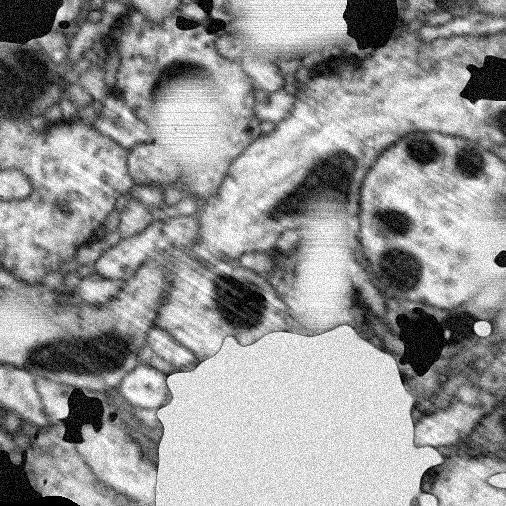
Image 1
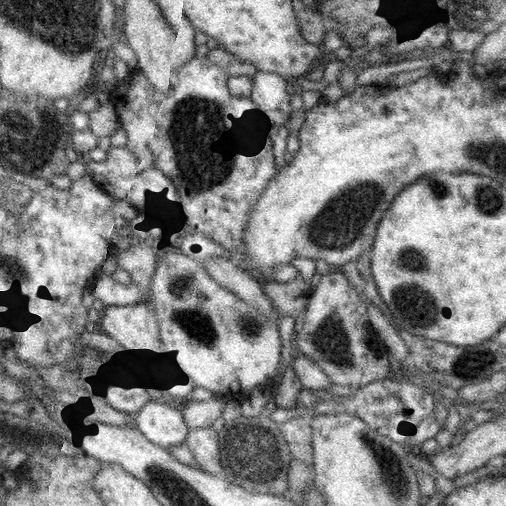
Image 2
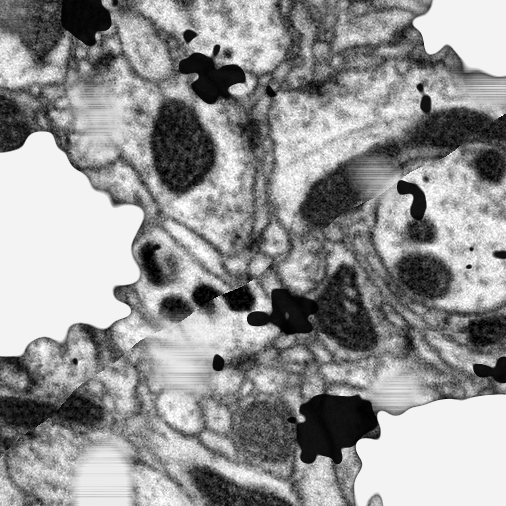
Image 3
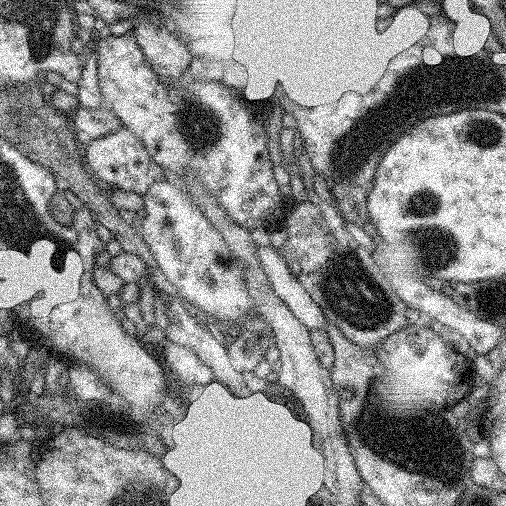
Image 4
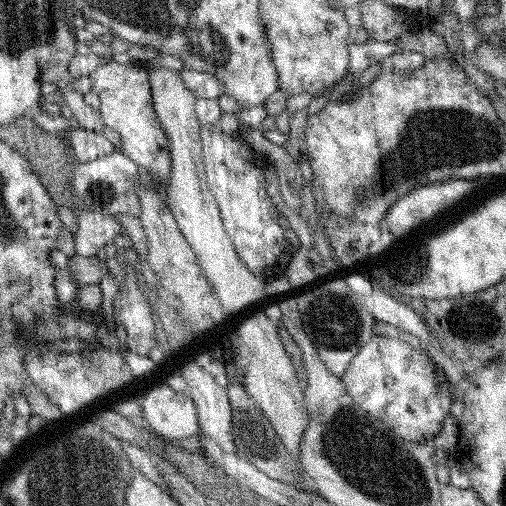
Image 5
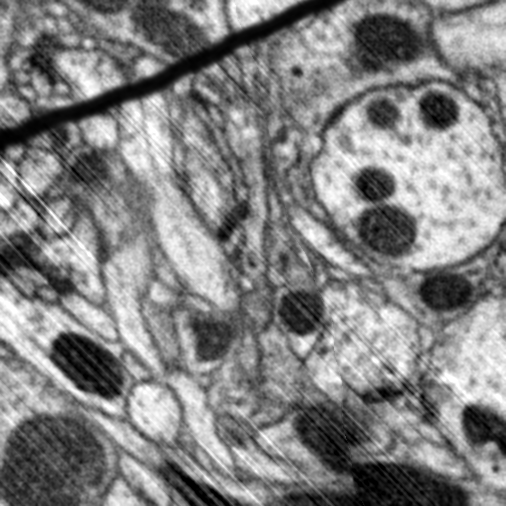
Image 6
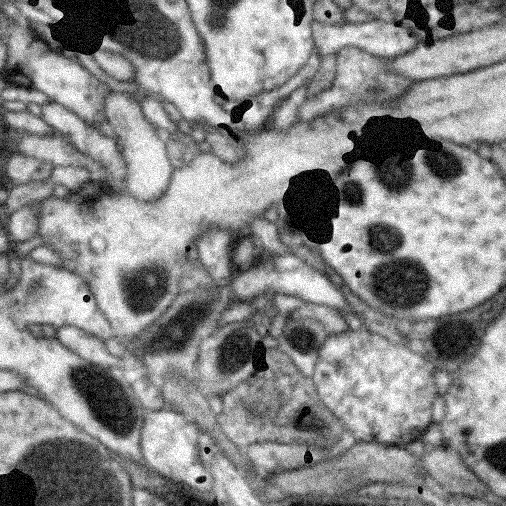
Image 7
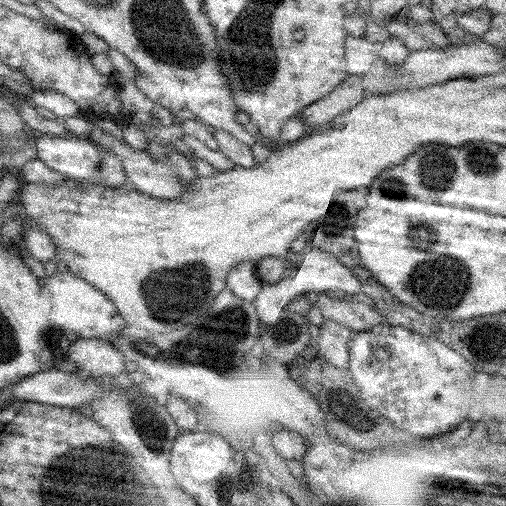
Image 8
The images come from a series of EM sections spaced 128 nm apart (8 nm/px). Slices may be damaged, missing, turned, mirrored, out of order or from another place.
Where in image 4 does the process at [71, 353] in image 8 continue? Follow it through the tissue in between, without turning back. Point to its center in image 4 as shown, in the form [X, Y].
[190, 369]

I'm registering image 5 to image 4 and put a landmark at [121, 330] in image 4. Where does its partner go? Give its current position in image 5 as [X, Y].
[95, 338]

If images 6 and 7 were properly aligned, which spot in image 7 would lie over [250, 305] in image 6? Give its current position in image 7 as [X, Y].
[255, 331]

